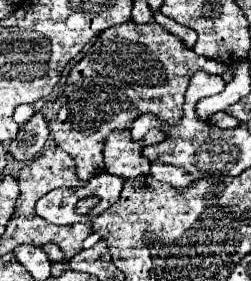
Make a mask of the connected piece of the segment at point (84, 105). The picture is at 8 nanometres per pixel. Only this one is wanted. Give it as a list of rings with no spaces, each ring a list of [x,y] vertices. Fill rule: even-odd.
[[[134,22],[112,26],[96,36],[82,60],[68,72],[64,92],[54,102],[54,116],[48,128],[56,146],[74,158],[78,178],[88,182],[92,176],[104,172],[102,146],[108,132],[130,130],[136,116],[144,112],[160,116],[164,124],[176,124],[176,120],[180,120],[184,88],[188,88],[192,74],[198,70],[224,74],[226,68],[228,66],[222,62],[206,60],[184,48],[176,36],[164,32],[156,22],[146,26]],[[136,90],[168,90],[168,94],[144,100]]]

